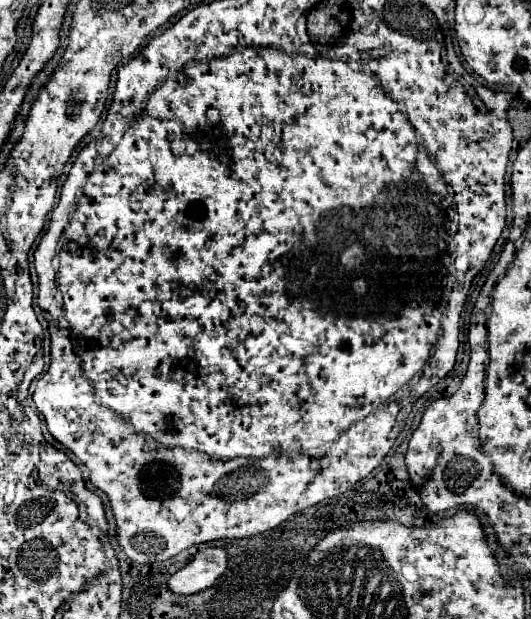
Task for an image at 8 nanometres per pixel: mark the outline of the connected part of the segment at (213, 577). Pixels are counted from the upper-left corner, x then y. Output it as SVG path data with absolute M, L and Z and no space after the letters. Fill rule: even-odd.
M206 548L196 554L192 562L188 562L184 568L174 572L166 586L174 594L190 596L196 592L202 592L210 588L226 570L228 556L222 548Z

